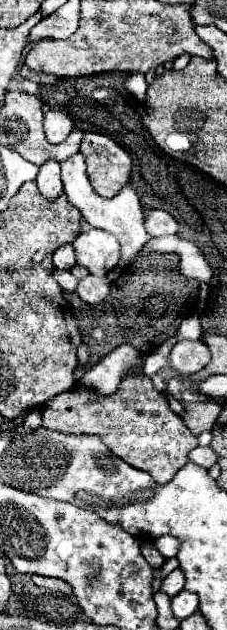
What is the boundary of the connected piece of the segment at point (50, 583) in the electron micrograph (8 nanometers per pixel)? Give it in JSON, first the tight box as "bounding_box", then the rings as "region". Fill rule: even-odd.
{"bounding_box":[32,575,72,595],"region":[[[32,575],[32,581],[38,587],[46,587],[50,591],[60,591],[64,595],[72,595],[72,587],[68,583],[64,583],[62,579],[54,579],[54,577],[42,577],[42,575]]]}

